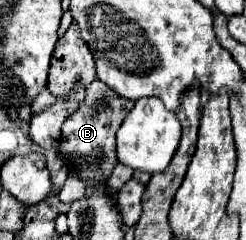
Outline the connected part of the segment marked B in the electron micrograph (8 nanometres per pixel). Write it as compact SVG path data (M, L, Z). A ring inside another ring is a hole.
M95 79L91 85L87 85L85 101L81 103L81 107L73 115L69 115L69 119L65 119L65 123L63 123L63 135L61 135L61 143L59 143L61 157L71 165L75 163L75 157L85 157L89 161L89 165L85 167L85 177L89 177L93 167L97 167L97 173L103 179L109 179L111 171L117 165L115 133L131 109L133 109L133 101L121 99L121 95L117 95L115 91L109 91L109 87L105 87L105 83ZM93 103L99 103L97 113L93 113L93 109L91 109ZM97 157L101 157L101 159L95 161Z

